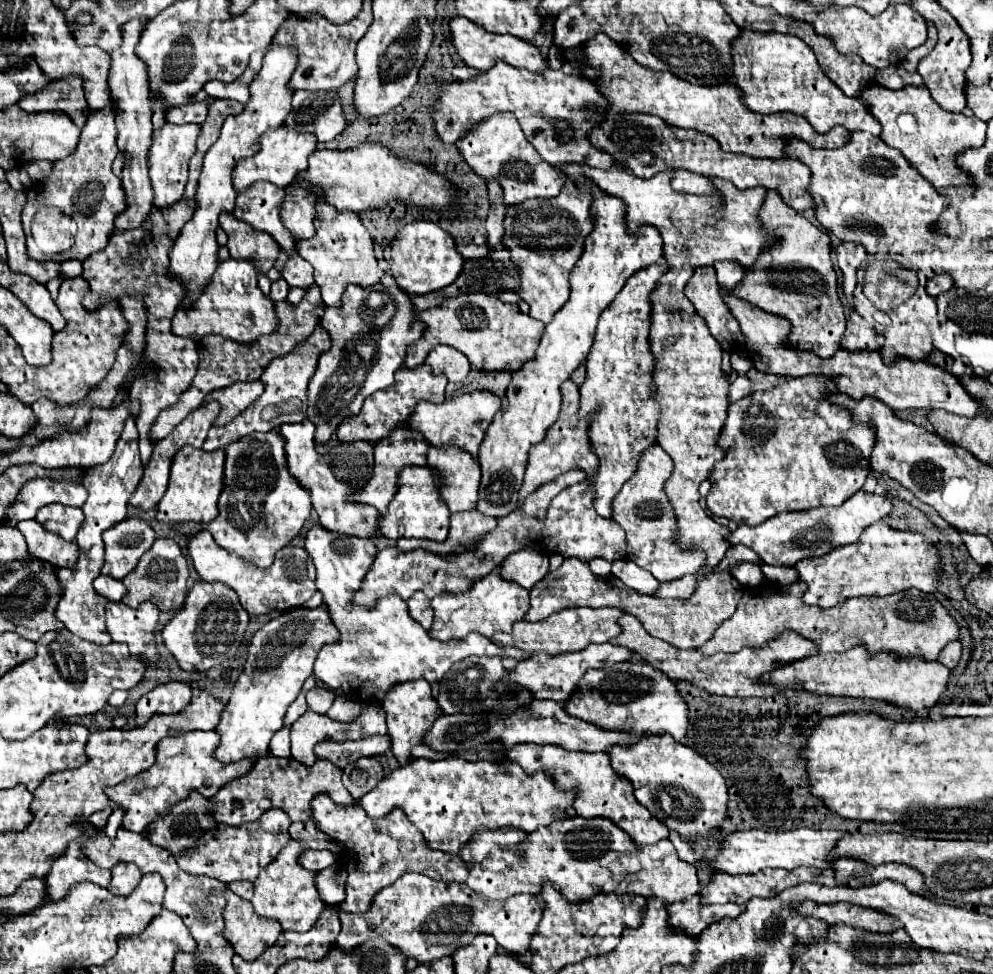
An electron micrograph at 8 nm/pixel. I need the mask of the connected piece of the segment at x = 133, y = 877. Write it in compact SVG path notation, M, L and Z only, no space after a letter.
M117 864L111 868L111 884L107 890L115 896L129 896L141 880L141 870L135 864Z

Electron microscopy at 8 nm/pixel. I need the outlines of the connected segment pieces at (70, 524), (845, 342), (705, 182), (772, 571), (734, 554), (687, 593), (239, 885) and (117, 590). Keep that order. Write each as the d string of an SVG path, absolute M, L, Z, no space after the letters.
M47 504L37 512L35 520L45 530L59 534L63 540L75 540L75 534L83 522L83 510L63 504Z
M853 312L847 322L847 330L841 338L841 348L847 352L863 352L863 350L879 350L883 342L883 336L877 336L869 326L865 326L865 320Z
M677 170L671 184L677 192L689 192L689 194L711 194L713 192L713 186L707 176L693 174L687 170Z
M765 564L761 570L769 580L779 582L779 584L791 584L791 582L797 580L797 572L789 566L769 566L769 564Z
M731 546L731 548L727 550L725 558L719 562L719 566L717 566L715 570L717 570L717 572L729 570L729 568L731 568L733 564L737 564L737 562L753 562L753 564L759 564L759 566L763 564L751 548L747 548L747 546Z
M687 574L687 576L683 576L677 580L661 584L653 596L657 596L657 598L686 600L694 593L696 583L697 574Z
M243 880L243 882L231 882L229 888L231 888L237 896L241 896L241 898L245 898L245 900L249 900L249 898L253 896L253 884L247 882L247 880Z
M99 576L99 578L95 578L93 586L95 586L95 592L97 592L97 594L103 594L103 596L105 596L107 600L111 600L111 602L121 602L121 598L123 598L125 592L127 592L127 588L123 586L123 582L119 582L119 580L115 580L115 578L109 578L109 576Z

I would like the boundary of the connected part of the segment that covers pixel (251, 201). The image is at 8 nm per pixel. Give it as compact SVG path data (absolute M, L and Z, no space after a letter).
M255 182L251 188L237 196L235 204L235 218L249 222L251 226L269 232L279 247L289 258L295 254L295 238L281 222L281 204L285 198L285 190L277 188L271 182Z

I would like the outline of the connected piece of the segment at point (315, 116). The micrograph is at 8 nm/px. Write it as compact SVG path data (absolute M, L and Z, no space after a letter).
M295 90L291 100L291 112L287 114L283 126L309 132L317 136L317 142L325 144L339 136L345 128L345 116L335 90Z

